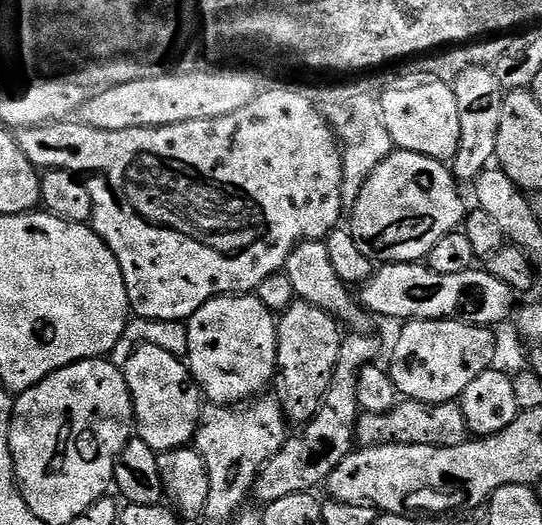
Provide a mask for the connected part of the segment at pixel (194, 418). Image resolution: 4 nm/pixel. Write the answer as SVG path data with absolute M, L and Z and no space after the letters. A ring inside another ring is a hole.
M138 346L123 369L133 401L136 437L158 452L188 447L197 435L203 409L201 388L188 365L163 348Z

